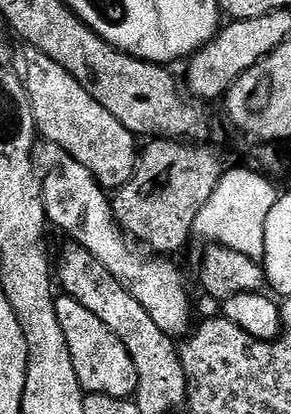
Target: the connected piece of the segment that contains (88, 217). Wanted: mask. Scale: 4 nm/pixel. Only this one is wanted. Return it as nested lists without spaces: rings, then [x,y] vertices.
[[[66,153],[57,155],[41,177],[41,199],[46,220],[65,231],[103,267],[119,279],[147,310],[159,329],[172,338],[184,336],[191,327],[189,297],[178,269],[163,257],[148,257],[128,237],[113,215],[112,202],[89,171]]]

